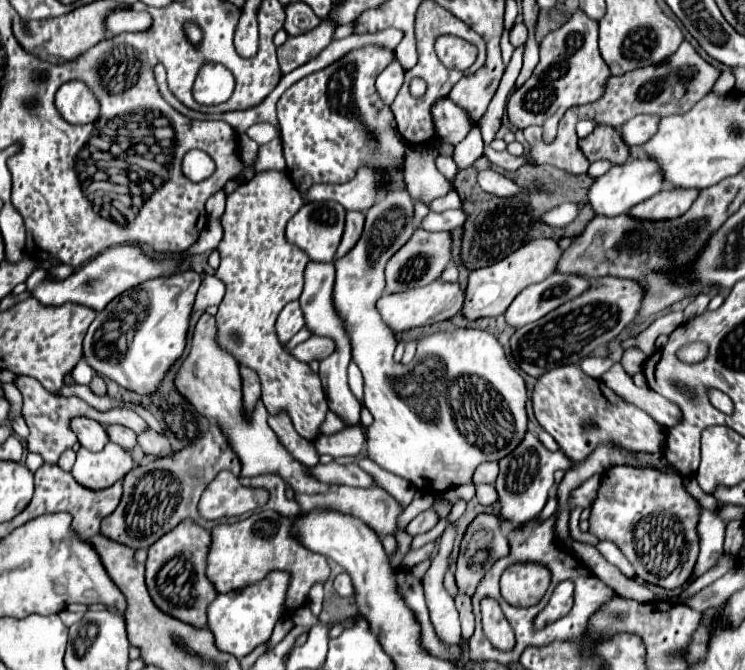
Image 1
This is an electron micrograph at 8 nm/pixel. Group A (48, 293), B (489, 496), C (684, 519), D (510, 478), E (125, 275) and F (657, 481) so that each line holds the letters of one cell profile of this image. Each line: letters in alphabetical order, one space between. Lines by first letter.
A E
B
C F
D

